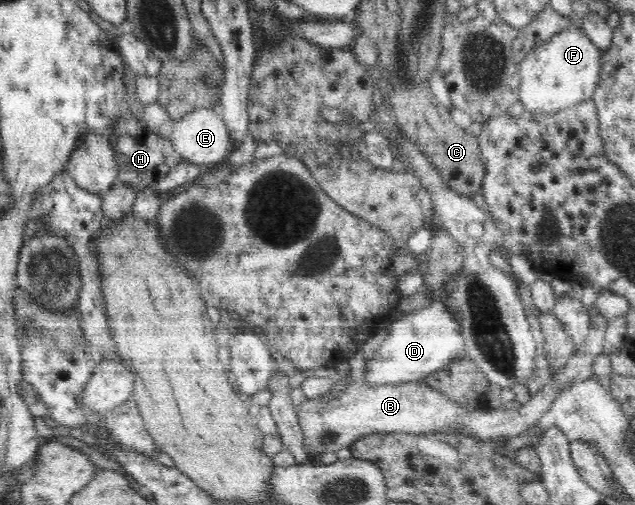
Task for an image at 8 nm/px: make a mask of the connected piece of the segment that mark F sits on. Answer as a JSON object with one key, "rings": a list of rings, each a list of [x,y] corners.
{"rings":[[[577,27],[555,34],[525,56],[519,68],[519,98],[524,108],[535,112],[557,112],[591,98],[600,77],[601,50]]]}

